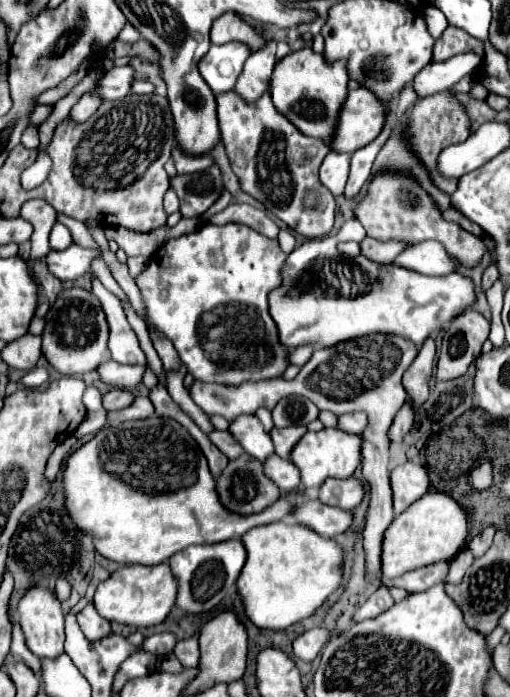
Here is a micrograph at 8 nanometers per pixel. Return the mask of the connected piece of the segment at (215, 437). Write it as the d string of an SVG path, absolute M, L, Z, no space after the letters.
M215 430L215 432L209 434L209 440L211 440L229 460L235 460L235 458L243 452L241 446L233 440L233 436L231 436L229 432L219 432L219 430Z

